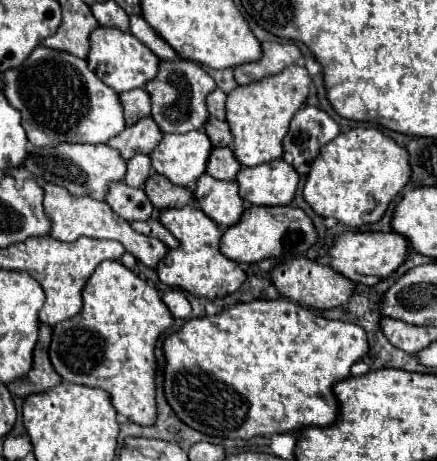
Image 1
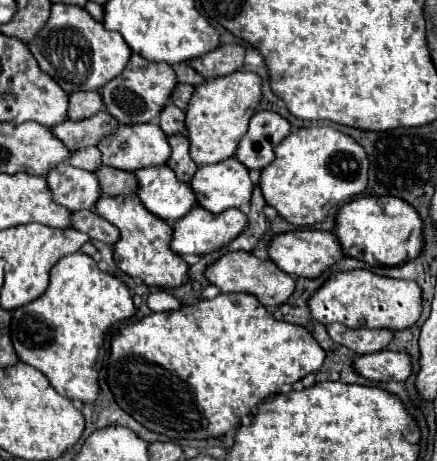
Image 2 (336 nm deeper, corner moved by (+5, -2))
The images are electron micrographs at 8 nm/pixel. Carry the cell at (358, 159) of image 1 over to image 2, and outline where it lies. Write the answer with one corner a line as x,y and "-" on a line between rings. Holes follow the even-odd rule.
310,126
290,132
274,146
274,160
260,172
260,190
266,200
286,222
294,226
312,226
322,222
328,212
366,188
368,158
350,136
330,126

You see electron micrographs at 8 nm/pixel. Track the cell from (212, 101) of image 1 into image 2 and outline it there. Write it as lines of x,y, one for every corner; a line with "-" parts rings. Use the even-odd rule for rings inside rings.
176,84
174,90
172,90
170,100
172,100
180,110
186,110
186,102
190,100
192,90
194,90
194,86
190,86
190,84

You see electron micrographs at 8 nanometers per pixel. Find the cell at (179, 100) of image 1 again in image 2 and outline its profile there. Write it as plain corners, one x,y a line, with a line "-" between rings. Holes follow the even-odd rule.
130,54
128,66
122,70
122,74
112,78
98,92
106,112
120,124
144,124
158,118
158,110
162,110
162,106
168,102
174,86
176,74
166,62
146,62
146,58
138,54

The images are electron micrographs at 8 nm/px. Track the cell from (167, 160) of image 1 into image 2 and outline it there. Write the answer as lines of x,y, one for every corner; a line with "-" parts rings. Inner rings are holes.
150,122
134,124
134,126
120,124
112,134
100,138
98,150
102,152
104,166
112,166
118,170
128,170
128,172
134,172
146,166
162,166
166,164
166,158
170,156
170,144
166,142
166,134
158,130
158,124
150,124

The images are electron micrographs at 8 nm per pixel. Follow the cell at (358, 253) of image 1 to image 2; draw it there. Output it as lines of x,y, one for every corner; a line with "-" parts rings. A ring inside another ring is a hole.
302,228
302,230
290,230
290,232
274,236
272,244
268,248
268,256
280,270
284,270
290,276
316,278
324,270
328,270
334,260
342,258
342,250
338,246
338,238
332,232

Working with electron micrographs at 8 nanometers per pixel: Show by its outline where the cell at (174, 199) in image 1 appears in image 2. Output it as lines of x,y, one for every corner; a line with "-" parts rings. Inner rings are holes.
100,166
96,170
96,178
100,182
102,194
106,196
134,196
138,190
136,178
130,172

